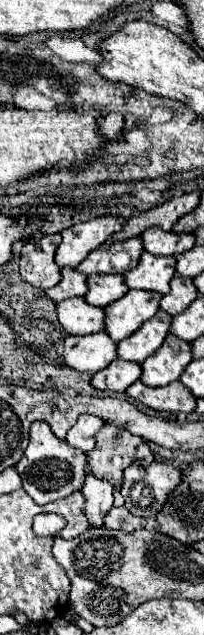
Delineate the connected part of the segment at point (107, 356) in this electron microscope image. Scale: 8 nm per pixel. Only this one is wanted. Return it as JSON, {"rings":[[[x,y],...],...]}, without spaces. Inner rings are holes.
{"rings":[[[106,331],[64,339],[64,363],[74,371],[96,373],[116,359],[116,343]]]}

